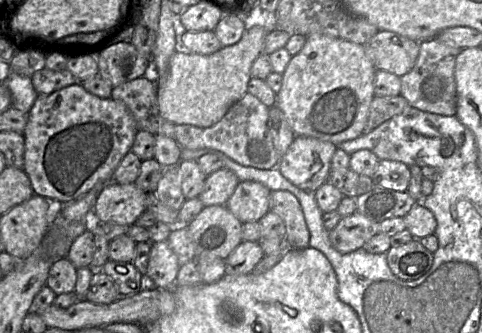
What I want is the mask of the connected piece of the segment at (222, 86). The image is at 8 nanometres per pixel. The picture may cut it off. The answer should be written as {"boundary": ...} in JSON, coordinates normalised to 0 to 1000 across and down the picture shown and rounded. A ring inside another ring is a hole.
{"boundary":[[[519,51],[519,78],[506,93],[500,117],[483,135],[461,141],[456,150],[434,165],[363,156],[355,174],[349,228],[334,255],[328,255],[328,267],[326,267],[328,321],[338,354],[357,366],[359,372],[392,372],[417,384],[438,381],[444,372],[448,372],[454,360],[459,360],[461,351],[479,324],[479,318],[485,309],[490,309],[494,300],[498,300],[512,279],[515,249],[523,234],[521,228],[523,192],[537,165],[546,162],[546,132],[554,102],[556,96],[546,78],[533,72],[521,72],[521,51]]]}

